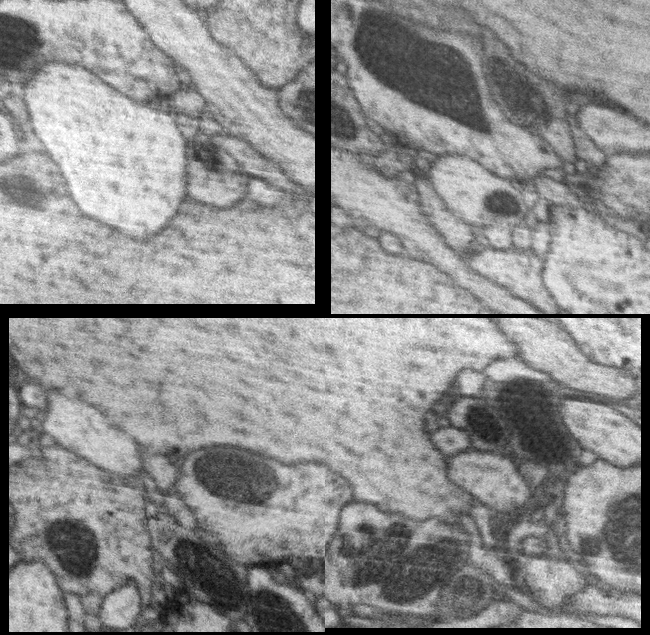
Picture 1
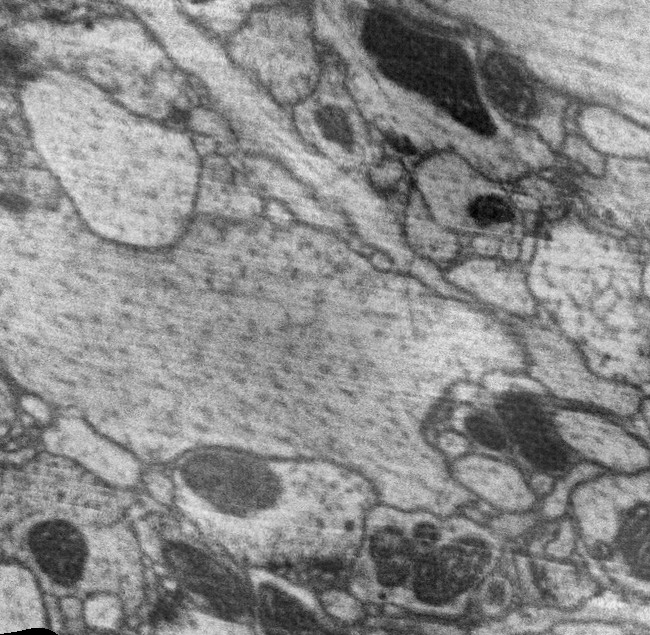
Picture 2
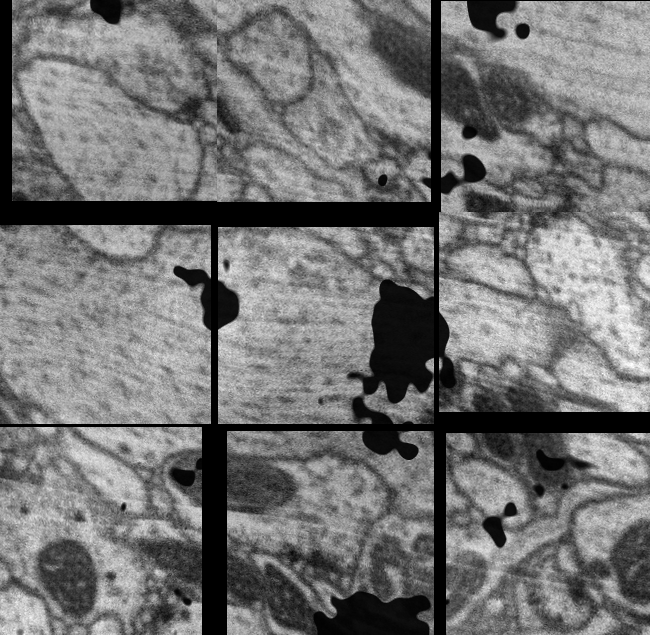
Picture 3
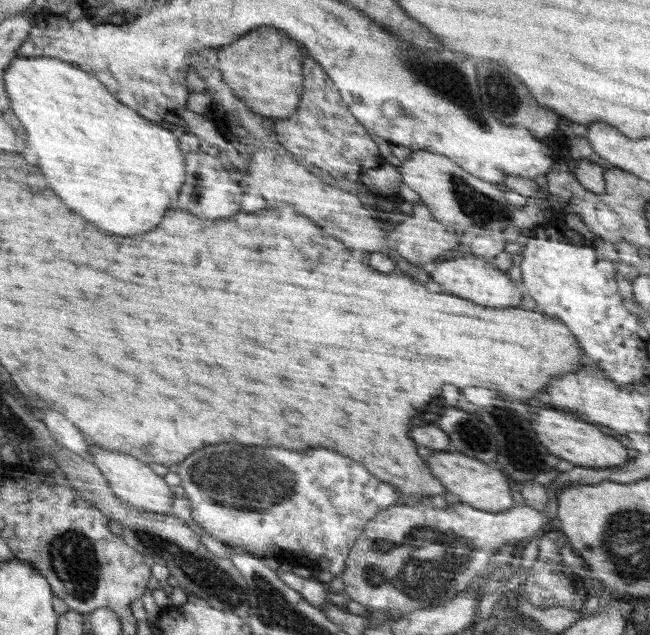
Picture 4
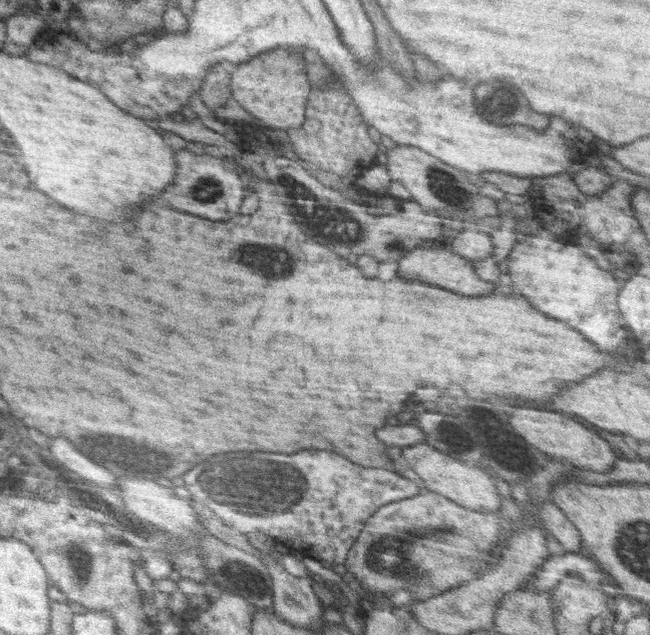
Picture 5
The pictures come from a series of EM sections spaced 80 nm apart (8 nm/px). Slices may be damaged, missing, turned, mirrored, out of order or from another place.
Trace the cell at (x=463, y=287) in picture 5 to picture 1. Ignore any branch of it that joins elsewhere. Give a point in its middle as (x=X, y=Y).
(x=521, y=271)

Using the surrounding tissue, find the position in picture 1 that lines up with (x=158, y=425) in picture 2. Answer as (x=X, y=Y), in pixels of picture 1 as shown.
(x=171, y=423)

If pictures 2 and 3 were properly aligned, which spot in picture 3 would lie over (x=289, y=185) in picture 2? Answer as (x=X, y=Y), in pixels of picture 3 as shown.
(x=280, y=173)

